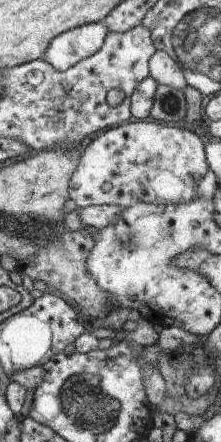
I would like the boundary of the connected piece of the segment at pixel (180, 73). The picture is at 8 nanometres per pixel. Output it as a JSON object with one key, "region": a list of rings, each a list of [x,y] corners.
{"region":[[[157,50],[150,60],[150,74],[159,85],[166,85],[178,90],[183,90],[190,83],[186,71],[174,56],[167,52]]]}

